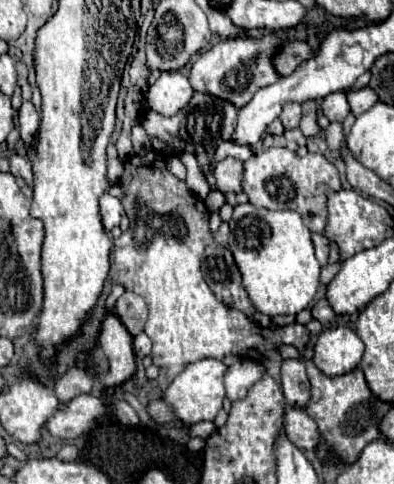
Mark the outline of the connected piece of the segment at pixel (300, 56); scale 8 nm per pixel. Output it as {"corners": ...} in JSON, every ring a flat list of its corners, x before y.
{"corners":[[289,40,289,46,285,46,285,54,277,58,277,72,281,76,289,76,295,72,295,68,299,68,305,60,313,56,315,56,315,50,307,42]]}

